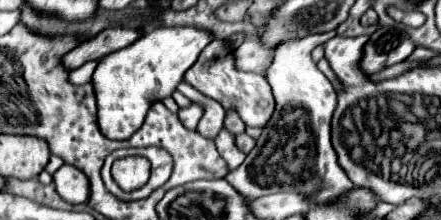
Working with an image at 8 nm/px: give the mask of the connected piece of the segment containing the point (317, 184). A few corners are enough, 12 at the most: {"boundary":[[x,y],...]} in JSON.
{"boundary":[[275,48],[277,102],[225,180],[245,200],[297,192],[333,204],[355,190],[331,146],[337,92],[311,50]]}

